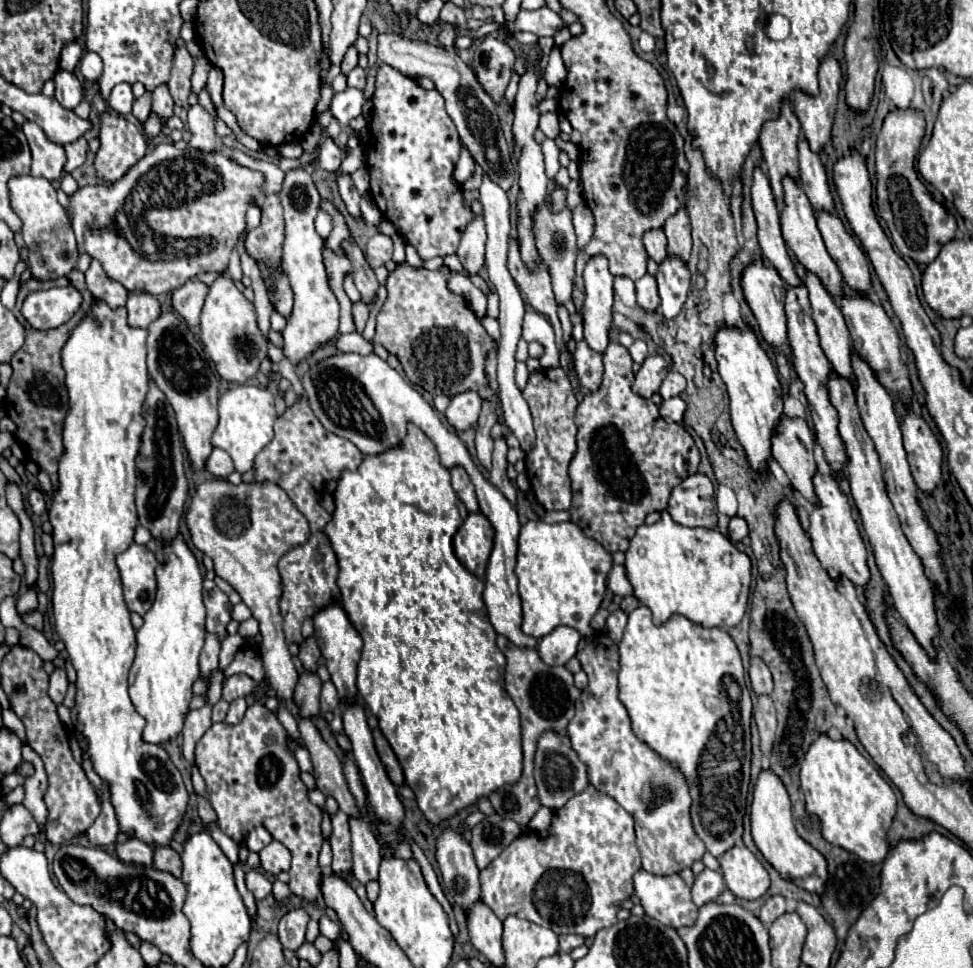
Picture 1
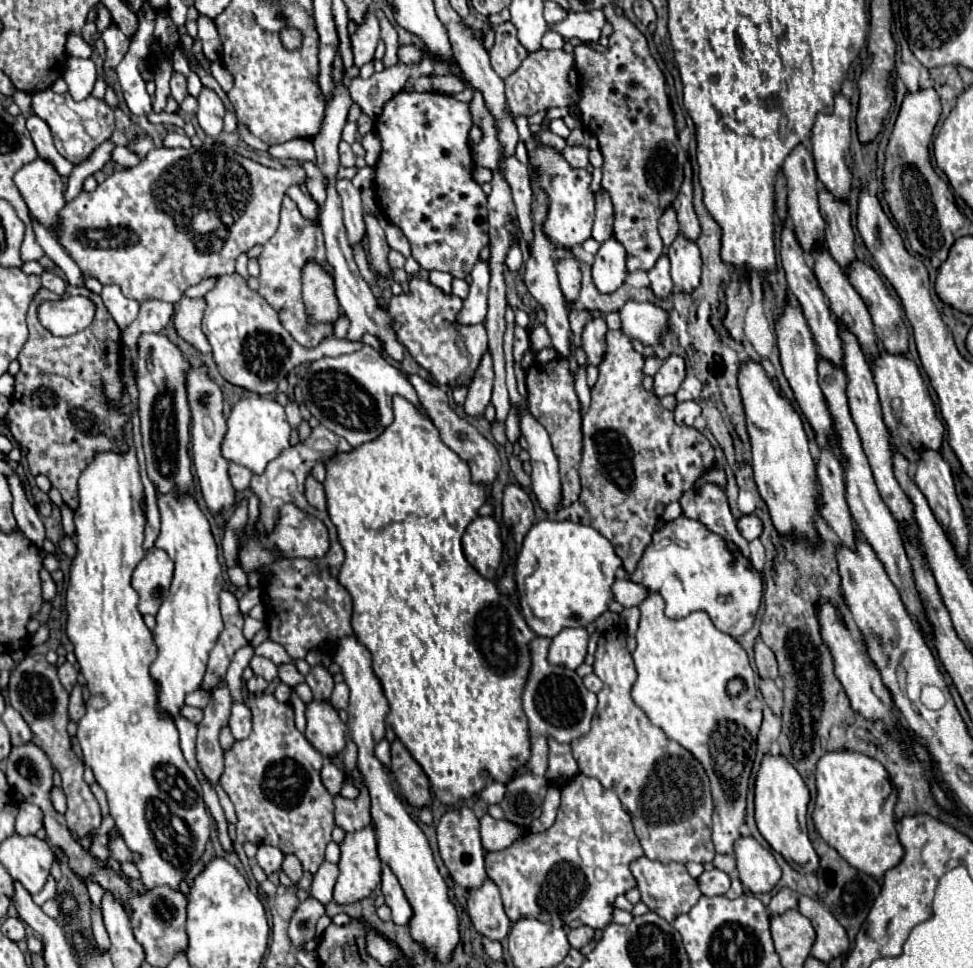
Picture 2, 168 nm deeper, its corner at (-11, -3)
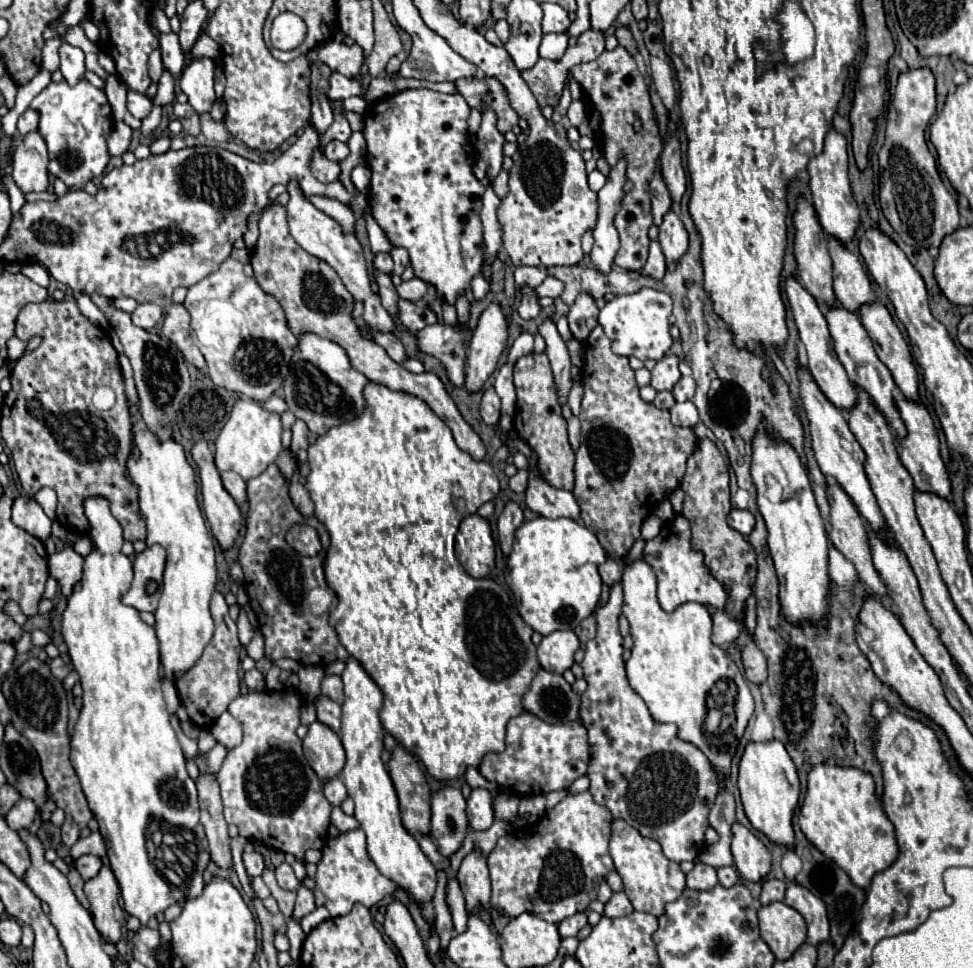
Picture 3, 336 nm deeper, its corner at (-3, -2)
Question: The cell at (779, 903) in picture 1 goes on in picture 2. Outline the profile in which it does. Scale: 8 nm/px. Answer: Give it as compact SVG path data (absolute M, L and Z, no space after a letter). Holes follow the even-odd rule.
M781 889L769 903L769 913L771 915L781 915L789 909L797 909L797 901L799 901L799 893L791 891L791 889Z

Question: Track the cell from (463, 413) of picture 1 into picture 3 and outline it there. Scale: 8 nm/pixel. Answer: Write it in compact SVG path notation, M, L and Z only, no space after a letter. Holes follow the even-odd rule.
M489 304L481 314L477 328L473 332L469 350L467 350L467 364L465 364L465 386L471 392L477 392L487 378L497 368L499 356L507 346L507 320L499 304Z

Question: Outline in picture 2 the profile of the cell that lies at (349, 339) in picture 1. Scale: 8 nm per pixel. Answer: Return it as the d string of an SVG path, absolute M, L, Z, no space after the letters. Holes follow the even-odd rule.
M237 273L223 275L217 279L215 289L205 295L207 309L203 315L203 331L213 347L213 357L219 373L229 383L243 387L259 395L273 395L277 391L277 379L287 377L293 367L305 361L315 361L321 357L337 357L345 353L359 351L361 341L347 339L325 339L315 349L303 349L293 341L293 337L283 329L273 307L255 291L247 287L247 281Z

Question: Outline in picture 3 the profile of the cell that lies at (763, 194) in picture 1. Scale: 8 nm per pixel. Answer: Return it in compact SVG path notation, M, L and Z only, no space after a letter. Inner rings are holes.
M789 278L787 286L785 286L791 310L793 310L793 318L795 324L799 328L799 338L805 344L807 350L807 358L809 358L809 372L815 380L815 384L819 386L819 390L825 394L825 398L835 404L837 408L843 410L851 410L857 404L857 392L853 388L853 384L847 380L847 372L843 372L843 364L839 364L839 358L835 356L835 348L833 348L833 340L827 328L827 320L823 316L823 312L819 310L815 298L799 284L797 278Z

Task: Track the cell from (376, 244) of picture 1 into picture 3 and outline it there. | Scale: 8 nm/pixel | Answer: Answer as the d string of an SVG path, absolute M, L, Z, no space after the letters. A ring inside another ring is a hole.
M375 254L373 258L373 266L379 270L379 272L385 272L389 274L393 270L393 260L389 254Z

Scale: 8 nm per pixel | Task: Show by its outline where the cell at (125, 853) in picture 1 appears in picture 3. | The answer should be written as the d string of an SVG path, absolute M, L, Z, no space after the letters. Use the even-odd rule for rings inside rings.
M93 832L89 834L87 838L79 838L73 846L71 846L71 856L73 858L79 858L83 854L95 854L95 856L105 856L107 848L103 844L103 836L99 832Z

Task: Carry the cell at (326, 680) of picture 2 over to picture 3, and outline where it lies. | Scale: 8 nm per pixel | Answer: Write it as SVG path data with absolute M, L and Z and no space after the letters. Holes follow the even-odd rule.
M321 696L315 702L315 706L317 706L317 720L339 734L339 728L341 728L341 706L335 704L333 700L327 700L325 696Z

